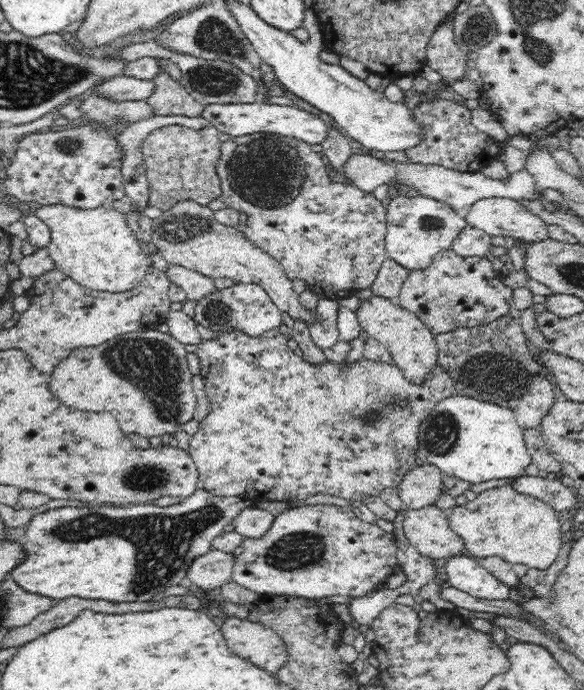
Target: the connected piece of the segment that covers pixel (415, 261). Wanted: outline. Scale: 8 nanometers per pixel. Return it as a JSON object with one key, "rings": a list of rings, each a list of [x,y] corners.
{"rings":[[[401,192],[386,209],[387,232],[385,249],[387,257],[402,263],[409,271],[425,269],[438,252],[452,249],[458,234],[468,227],[468,221],[441,200],[422,194],[414,197]]]}

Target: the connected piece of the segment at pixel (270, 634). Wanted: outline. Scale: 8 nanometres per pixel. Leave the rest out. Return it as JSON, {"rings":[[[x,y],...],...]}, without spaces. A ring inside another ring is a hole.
{"rings":[[[224,615],[220,630],[234,654],[262,666],[272,674],[287,662],[284,641],[270,627],[236,615]]]}

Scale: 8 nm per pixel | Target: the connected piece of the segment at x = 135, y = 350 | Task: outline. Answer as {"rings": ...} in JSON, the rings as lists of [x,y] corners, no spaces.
{"rings":[[[148,327],[147,331],[120,334],[98,346],[80,347],[73,350],[50,376],[52,393],[68,407],[80,411],[114,414],[121,430],[128,436],[136,434],[152,437],[174,437],[186,422],[194,419],[197,398],[192,391],[192,372],[188,365],[187,345],[178,342],[169,332]]]}

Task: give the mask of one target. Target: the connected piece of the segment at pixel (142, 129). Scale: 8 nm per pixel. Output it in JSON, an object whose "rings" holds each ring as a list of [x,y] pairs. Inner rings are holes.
{"rings":[[[155,114],[146,120],[140,120],[138,122],[134,122],[134,124],[128,125],[128,128],[125,128],[124,130],[118,130],[118,132],[113,136],[113,139],[116,141],[117,147],[119,148],[119,153],[121,154],[121,157],[119,158],[119,161],[121,162],[119,171],[121,172],[122,185],[125,188],[126,200],[131,204],[137,204],[142,212],[143,209],[149,205],[149,198],[148,179],[146,178],[146,167],[144,166],[144,155],[141,153],[141,144],[144,142],[146,135],[150,134],[152,130],[169,124],[186,125],[194,130],[202,130],[202,128],[208,128],[210,125],[209,122],[201,116],[164,116]]]}

